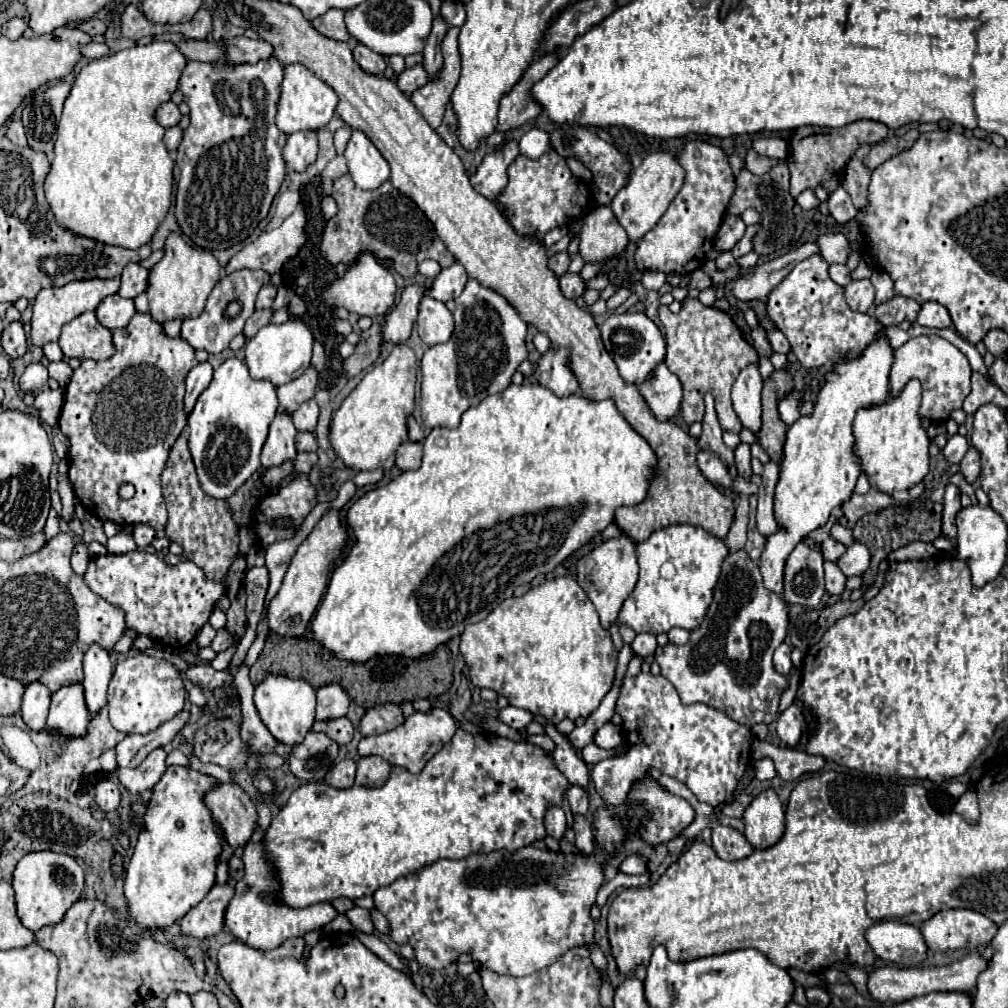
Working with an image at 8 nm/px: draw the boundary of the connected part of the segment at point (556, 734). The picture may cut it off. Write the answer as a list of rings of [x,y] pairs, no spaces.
[[[546,723],[546,735],[556,743],[554,749],[554,763],[556,767],[566,775],[566,779],[570,783],[576,783],[578,787],[584,787],[584,791],[588,793],[588,783],[590,783],[590,775],[588,775],[588,765],[578,757],[578,753],[572,749],[570,741],[566,735],[562,735],[556,725]]]

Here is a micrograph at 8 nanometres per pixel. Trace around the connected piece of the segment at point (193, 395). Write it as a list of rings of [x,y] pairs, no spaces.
[[[208,361],[204,363],[198,363],[186,377],[186,397],[184,397],[184,409],[186,409],[186,415],[190,415],[198,395],[210,385],[212,381],[212,365]]]

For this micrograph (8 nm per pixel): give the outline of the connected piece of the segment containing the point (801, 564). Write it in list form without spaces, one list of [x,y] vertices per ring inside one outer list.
[[[800,541],[786,561],[784,599],[804,607],[816,607],[824,595],[822,551]]]

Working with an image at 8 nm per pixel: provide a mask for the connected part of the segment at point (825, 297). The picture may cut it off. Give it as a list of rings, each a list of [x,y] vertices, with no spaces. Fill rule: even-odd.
[[[812,255],[810,259],[804,259],[794,265],[794,269],[782,279],[782,283],[770,291],[768,301],[766,301],[766,313],[774,321],[774,325],[786,335],[790,349],[796,353],[800,365],[806,369],[838,365],[848,359],[854,359],[880,335],[886,335],[888,345],[892,349],[898,349],[914,335],[936,333],[958,347],[968,358],[972,370],[990,381],[988,368],[984,365],[983,358],[976,347],[962,339],[952,327],[928,329],[928,327],[914,323],[910,331],[902,331],[900,327],[886,329],[872,315],[854,313],[844,301],[844,289],[828,277],[828,263],[820,255]]]

